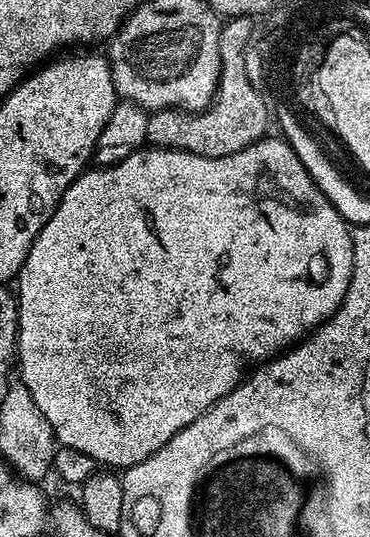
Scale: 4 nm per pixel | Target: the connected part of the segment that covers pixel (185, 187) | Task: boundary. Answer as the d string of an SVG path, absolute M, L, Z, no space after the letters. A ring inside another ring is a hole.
M270 134L224 158L204 158L187 152L174 152L170 148L143 146L116 164L94 166L83 171L70 183L52 218L48 218L44 230L34 239L28 258L16 277L16 368L22 371L20 382L25 385L28 394L32 394L32 402L40 406L40 414L48 418L48 426L52 426L54 439L61 447L88 454L95 465L110 470L125 470L156 454L156 450L184 430L184 426L196 422L200 414L207 412L216 401L242 383L244 373L251 366L285 353L315 328L319 328L323 320L334 315L342 305L353 273L354 238L351 225L346 223L330 199L316 186L294 153L293 143L285 144ZM105 252L106 280L98 281L98 275L102 272L98 263ZM74 260L78 264L86 263L86 280L79 284L61 284L58 281L58 267L62 264L63 270L70 272L74 268Z

